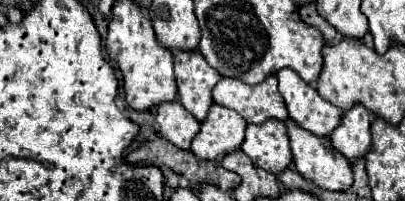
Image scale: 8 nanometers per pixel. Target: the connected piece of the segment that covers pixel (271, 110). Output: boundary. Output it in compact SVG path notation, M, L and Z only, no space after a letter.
M275 74L255 86L249 86L239 78L221 78L213 88L213 100L227 108L235 108L247 122L253 124L261 124L267 118L287 118L285 100L277 90Z

